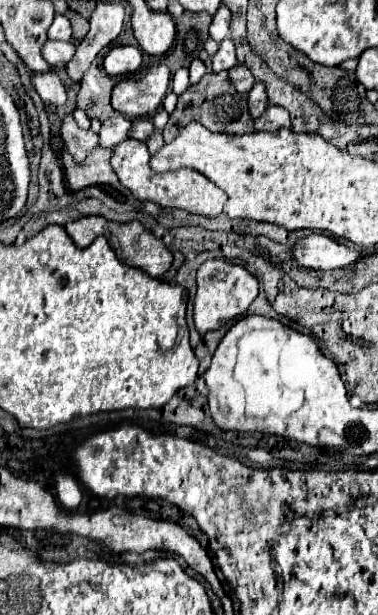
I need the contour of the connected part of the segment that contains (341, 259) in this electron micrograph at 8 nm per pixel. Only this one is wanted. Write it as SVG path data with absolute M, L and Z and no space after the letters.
M312 233L292 245L292 257L306 269L340 269L358 261L362 255L326 235Z

